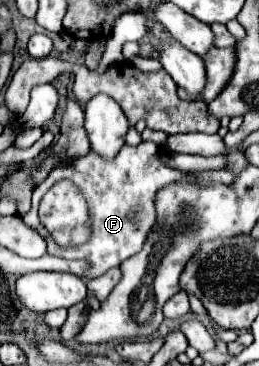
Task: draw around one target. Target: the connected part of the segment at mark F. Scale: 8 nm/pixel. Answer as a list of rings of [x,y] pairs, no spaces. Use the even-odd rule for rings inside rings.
[[[143,141],[137,147],[129,147],[125,145],[119,155],[111,161],[105,161],[103,157],[99,157],[97,153],[89,151],[85,157],[73,161],[71,165],[59,165],[55,167],[49,177],[39,183],[33,191],[33,207],[27,215],[23,215],[21,219],[37,229],[45,241],[47,241],[47,253],[55,255],[55,257],[65,257],[65,259],[85,259],[91,263],[89,271],[85,273],[87,279],[95,279],[99,275],[103,275],[105,271],[109,271],[111,267],[119,267],[125,259],[133,257],[135,253],[141,251],[147,233],[151,231],[153,223],[155,223],[155,193],[159,189],[163,189],[169,183],[177,183],[183,177],[187,177],[187,173],[183,171],[175,171],[167,165],[161,163],[161,149],[153,143],[153,141]],[[57,181],[71,181],[79,187],[79,191],[87,197],[87,211],[91,217],[91,237],[77,247],[71,249],[63,249],[61,245],[55,245],[53,237],[47,233],[47,229],[43,229],[39,217],[37,217],[37,207],[41,197],[57,183]]]

